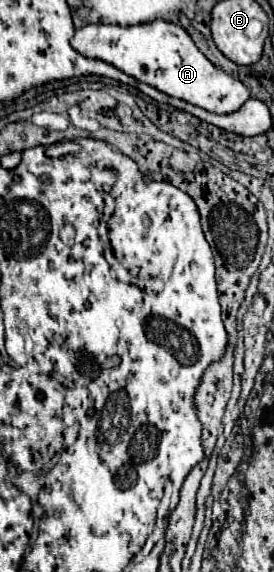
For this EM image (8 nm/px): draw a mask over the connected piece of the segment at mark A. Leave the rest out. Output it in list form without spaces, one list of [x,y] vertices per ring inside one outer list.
[[[162,18],[136,24],[136,26],[118,26],[118,24],[86,24],[76,30],[72,38],[72,48],[86,58],[104,60],[128,76],[154,86],[156,90],[186,100],[194,106],[216,114],[228,114],[238,110],[248,98],[248,88],[228,76],[224,70],[216,68],[192,42],[188,32],[172,22]]]

